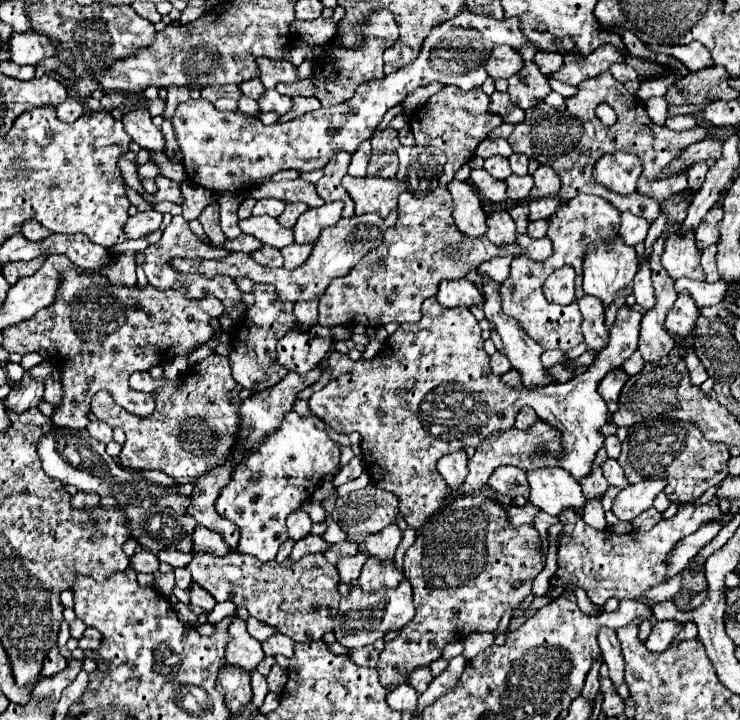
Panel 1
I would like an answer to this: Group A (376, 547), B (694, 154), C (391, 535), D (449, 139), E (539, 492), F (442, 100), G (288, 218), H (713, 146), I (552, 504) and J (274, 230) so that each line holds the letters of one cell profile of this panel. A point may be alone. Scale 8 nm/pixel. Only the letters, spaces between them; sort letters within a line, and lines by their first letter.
A C
B H
D F
E I
G
J

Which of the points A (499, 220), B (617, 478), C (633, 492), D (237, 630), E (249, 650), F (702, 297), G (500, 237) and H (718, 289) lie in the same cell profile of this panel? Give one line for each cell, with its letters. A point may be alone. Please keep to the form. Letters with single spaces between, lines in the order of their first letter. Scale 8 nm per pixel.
A G
B
C
D E
F H

